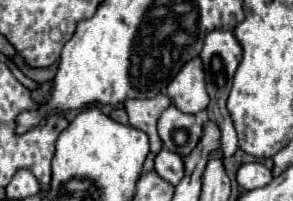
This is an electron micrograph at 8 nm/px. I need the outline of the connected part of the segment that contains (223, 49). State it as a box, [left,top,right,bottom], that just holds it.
[199,30,243,158]

